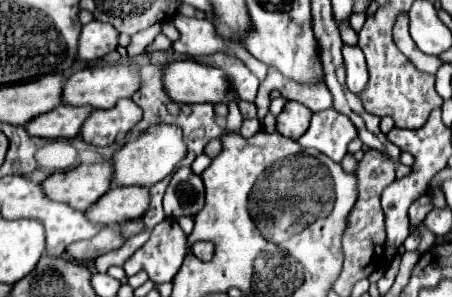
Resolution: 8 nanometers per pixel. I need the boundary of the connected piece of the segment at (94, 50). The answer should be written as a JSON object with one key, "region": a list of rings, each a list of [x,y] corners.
{"region":[[[99,20],[85,24],[79,38],[79,58],[85,62],[103,58],[117,48],[117,38],[119,32],[111,24],[103,24]]]}

